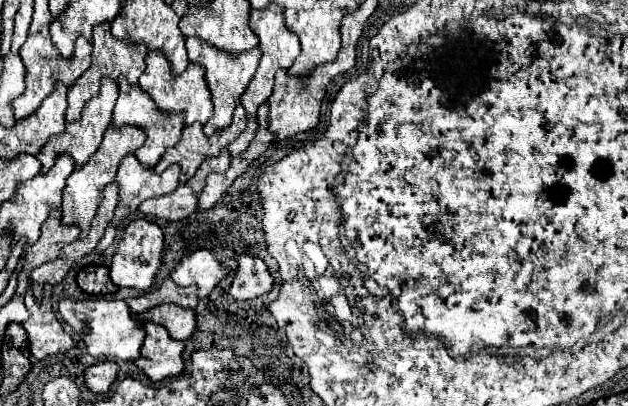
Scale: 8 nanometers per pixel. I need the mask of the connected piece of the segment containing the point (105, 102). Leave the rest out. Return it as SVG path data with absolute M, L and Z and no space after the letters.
M103 77L99 93L85 103L85 109L81 111L81 119L73 121L73 123L65 123L67 131L61 133L61 135L49 137L47 143L41 147L41 151L37 153L37 159L43 165L43 171L49 171L53 167L53 163L55 163L57 155L61 155L61 151L69 153L75 159L75 167L81 167L81 163L85 163L89 159L89 155L93 155L97 151L97 147L101 145L103 133L111 123L111 115L113 115L113 107L115 107L117 95L119 95L117 93L117 83L113 79L109 79L109 77Z

